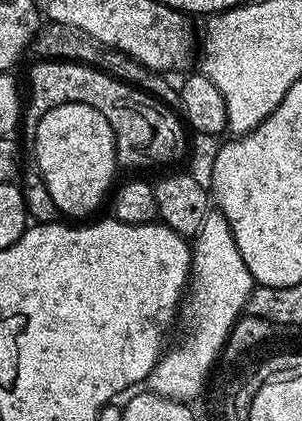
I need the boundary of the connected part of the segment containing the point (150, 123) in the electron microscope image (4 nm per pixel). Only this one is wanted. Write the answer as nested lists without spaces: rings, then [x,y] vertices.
[[[38,59],[35,62],[30,69],[30,97],[28,93],[24,101],[24,125],[27,125],[27,130],[33,131],[40,119],[52,111],[52,107],[60,107],[64,103],[84,103],[88,107],[96,107],[96,111],[108,119],[108,127],[112,127],[116,139],[118,164],[123,170],[170,165],[185,151],[187,130],[179,114],[145,89],[117,81],[103,69],[81,65],[79,61]]]

